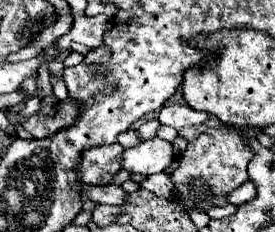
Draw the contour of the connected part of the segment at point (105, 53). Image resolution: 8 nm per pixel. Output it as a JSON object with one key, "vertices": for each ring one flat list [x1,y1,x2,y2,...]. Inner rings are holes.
{"vertices":[[104,44,91,50,86,56,83,56,86,64,106,65,111,58,111,50]]}

